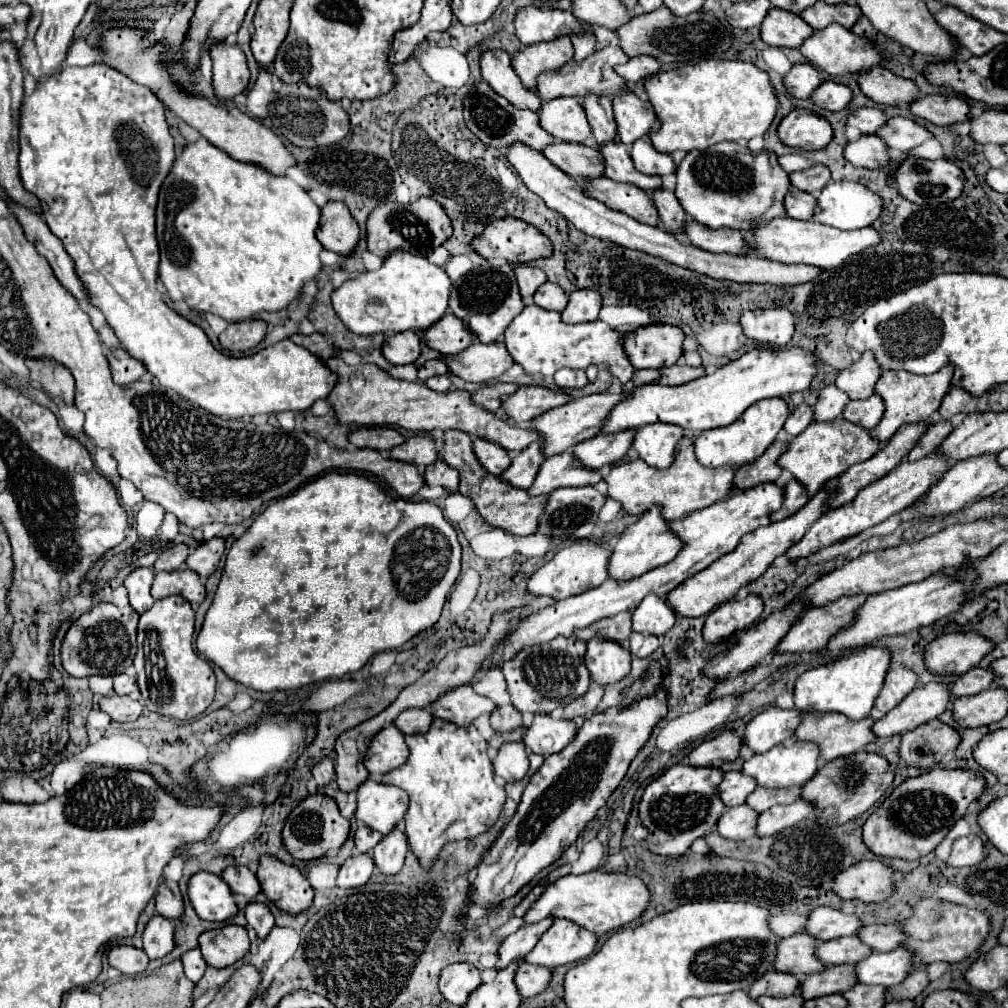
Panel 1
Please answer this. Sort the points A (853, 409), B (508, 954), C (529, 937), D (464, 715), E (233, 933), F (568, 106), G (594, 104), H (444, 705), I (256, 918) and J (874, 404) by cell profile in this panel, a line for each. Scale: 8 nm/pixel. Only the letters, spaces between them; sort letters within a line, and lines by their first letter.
A J
B C
D H
E
F
G
I

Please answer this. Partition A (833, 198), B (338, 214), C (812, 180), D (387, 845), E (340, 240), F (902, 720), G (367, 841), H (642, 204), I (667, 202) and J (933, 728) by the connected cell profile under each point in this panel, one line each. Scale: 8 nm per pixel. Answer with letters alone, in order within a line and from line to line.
A
B E
C
D
F
G
H
I
J

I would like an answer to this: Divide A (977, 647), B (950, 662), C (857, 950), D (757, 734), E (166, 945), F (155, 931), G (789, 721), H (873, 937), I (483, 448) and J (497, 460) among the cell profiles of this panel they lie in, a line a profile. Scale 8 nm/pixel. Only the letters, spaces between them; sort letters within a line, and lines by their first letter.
A B
C
D G
E F
H
I J

